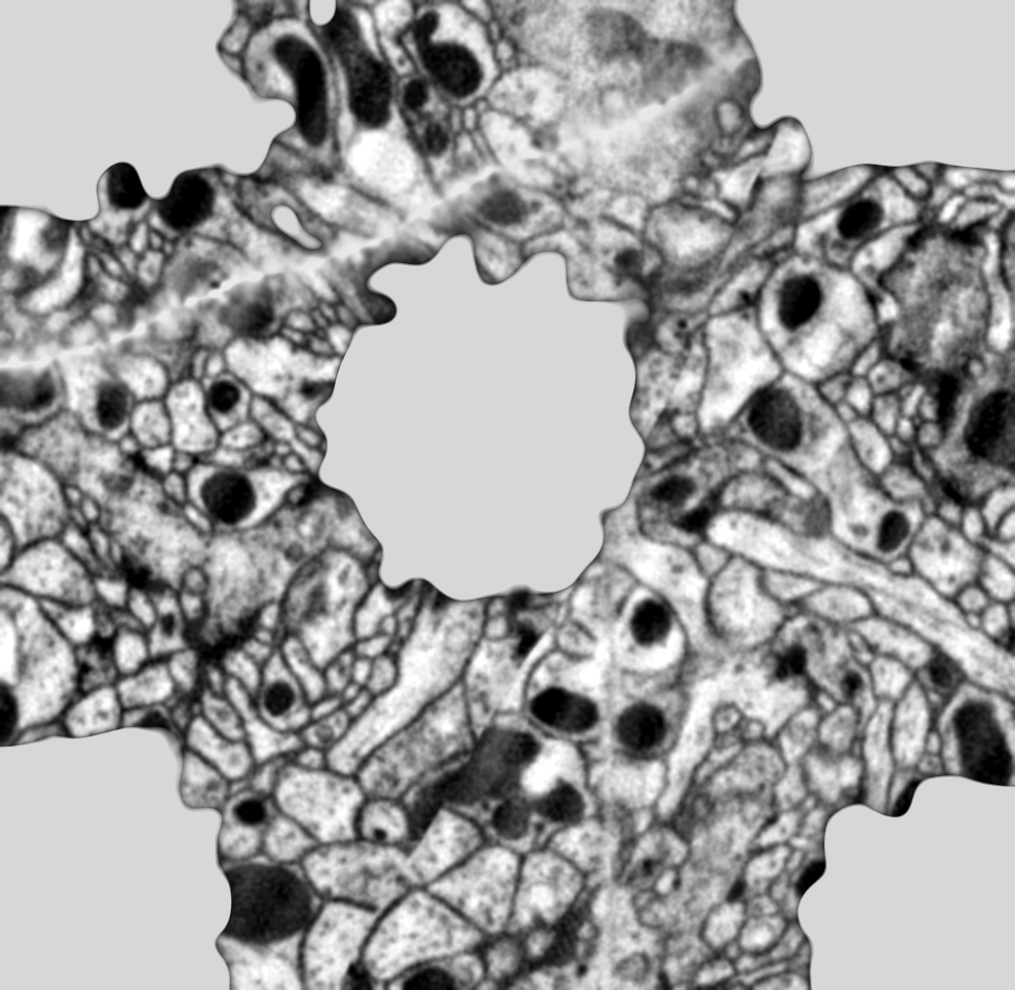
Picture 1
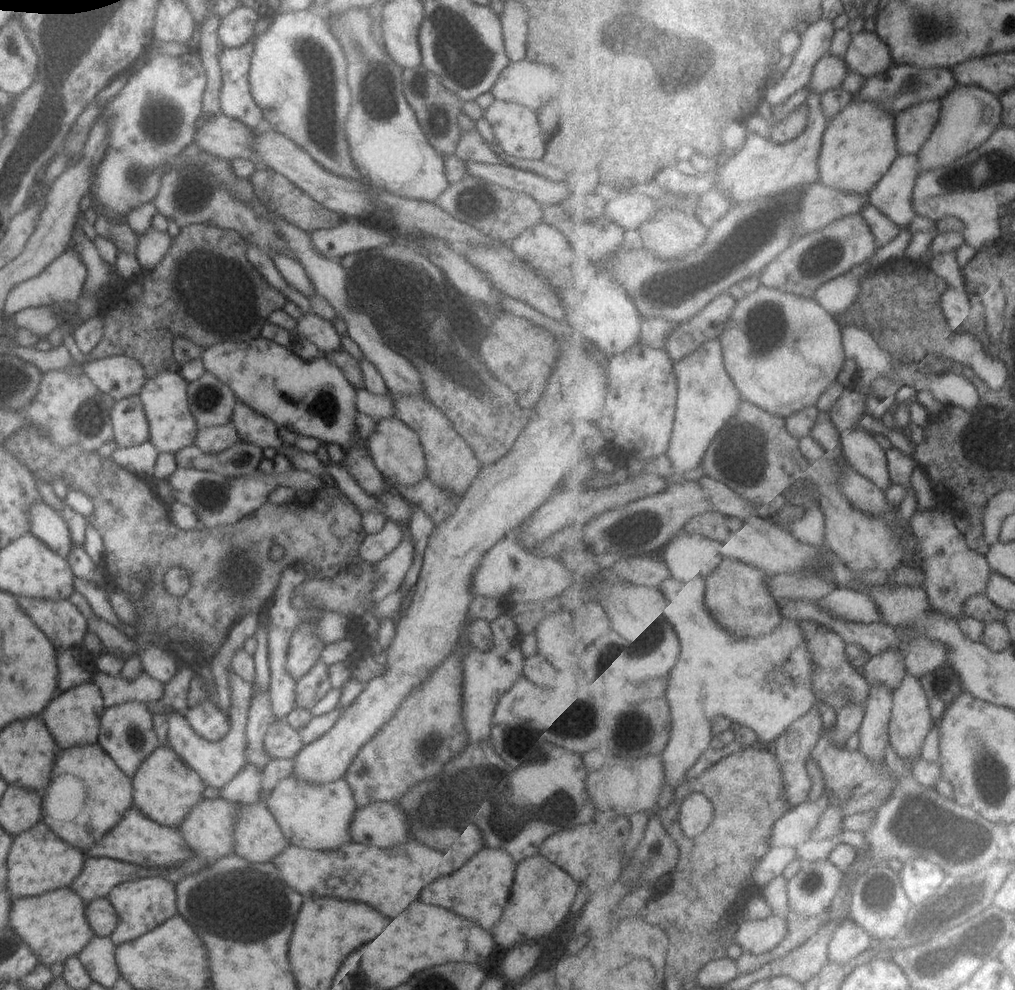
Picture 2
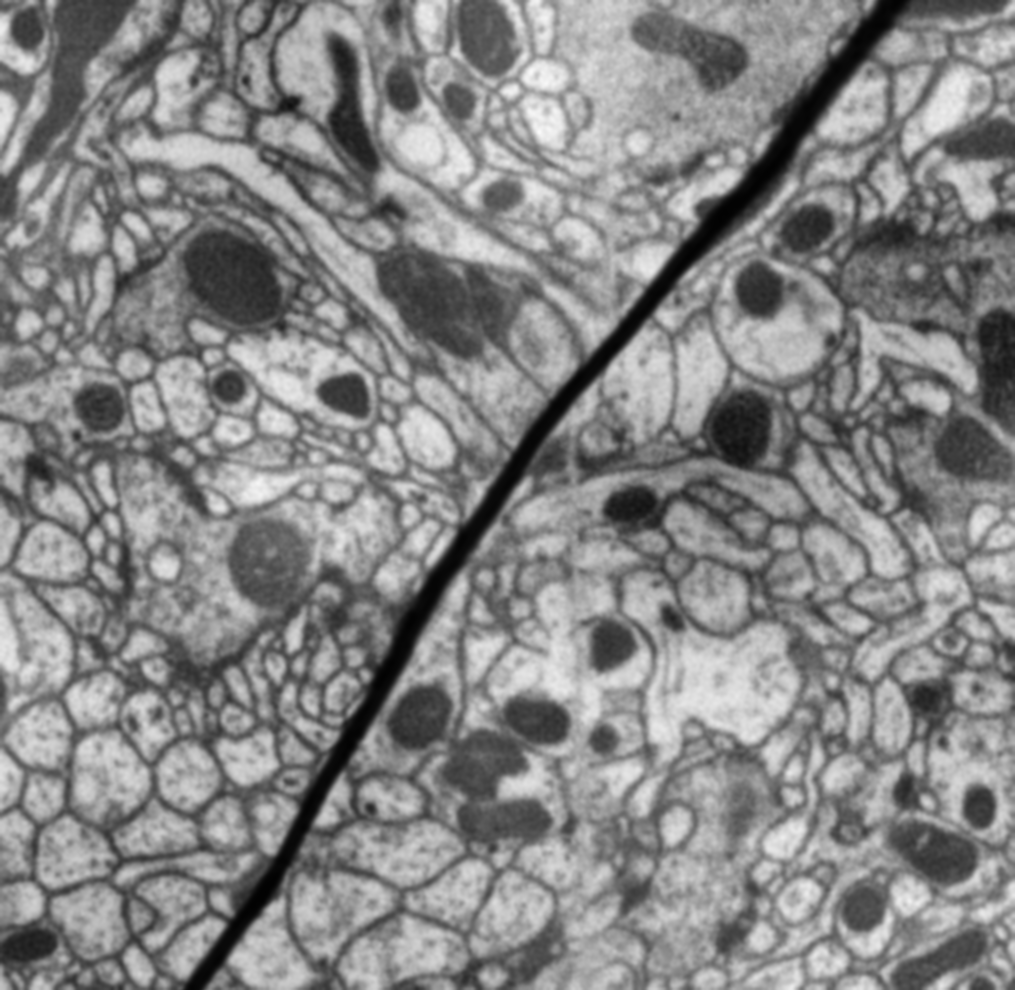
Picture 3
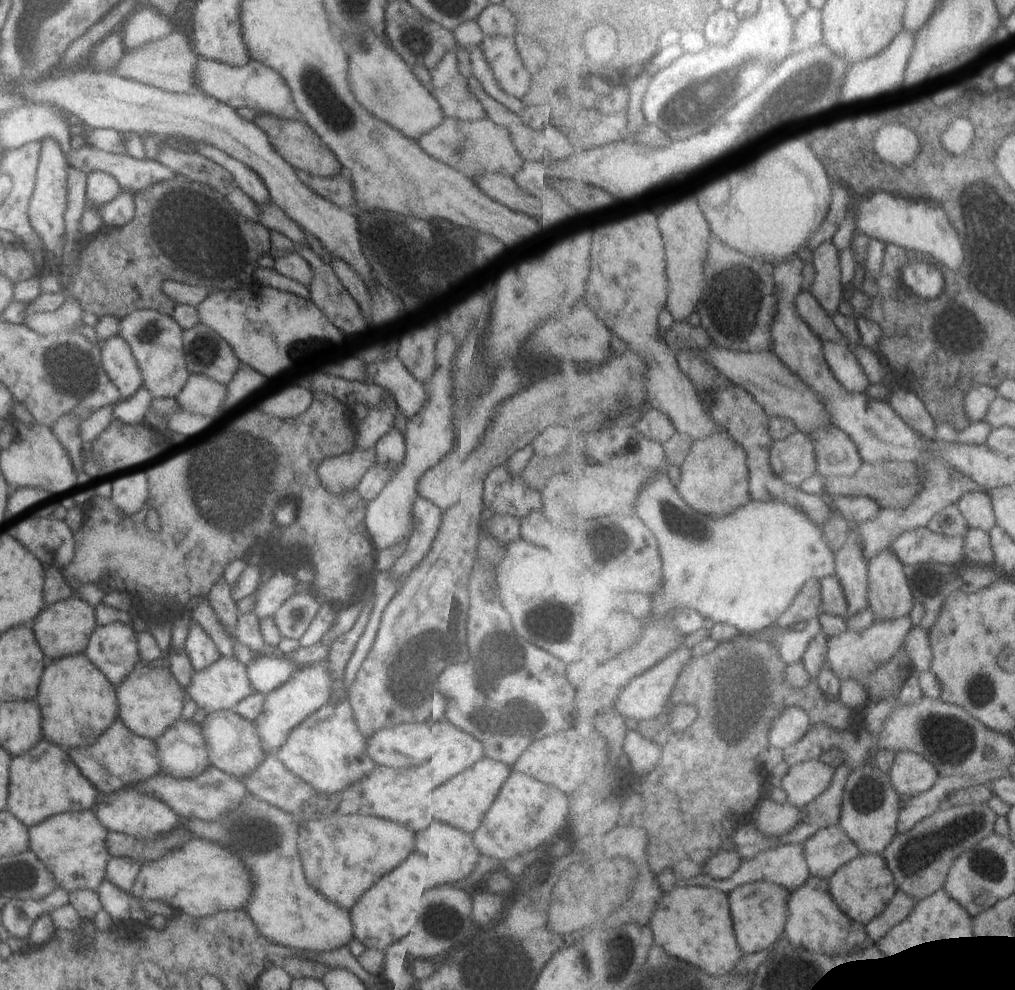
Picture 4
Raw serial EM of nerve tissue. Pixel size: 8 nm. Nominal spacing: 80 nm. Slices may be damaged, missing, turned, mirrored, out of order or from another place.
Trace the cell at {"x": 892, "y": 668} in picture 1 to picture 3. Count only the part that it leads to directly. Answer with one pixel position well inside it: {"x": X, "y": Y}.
{"x": 942, "y": 589}

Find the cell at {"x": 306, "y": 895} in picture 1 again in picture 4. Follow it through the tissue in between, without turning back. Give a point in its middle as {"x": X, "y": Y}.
{"x": 286, "y": 909}

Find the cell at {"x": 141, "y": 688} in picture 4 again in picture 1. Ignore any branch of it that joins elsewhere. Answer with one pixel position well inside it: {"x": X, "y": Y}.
{"x": 188, "y": 792}

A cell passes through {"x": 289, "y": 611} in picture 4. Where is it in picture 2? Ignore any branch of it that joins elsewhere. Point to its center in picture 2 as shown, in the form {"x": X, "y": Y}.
{"x": 313, "y": 686}

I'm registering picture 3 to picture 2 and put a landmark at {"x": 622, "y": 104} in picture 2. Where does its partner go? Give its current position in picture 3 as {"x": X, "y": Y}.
{"x": 653, "y": 101}

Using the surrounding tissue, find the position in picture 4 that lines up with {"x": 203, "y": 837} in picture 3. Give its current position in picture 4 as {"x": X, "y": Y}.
{"x": 175, "y": 765}

